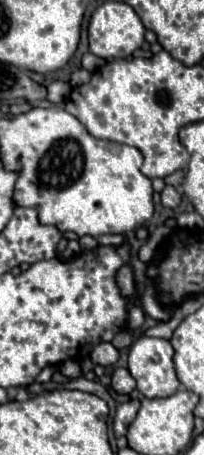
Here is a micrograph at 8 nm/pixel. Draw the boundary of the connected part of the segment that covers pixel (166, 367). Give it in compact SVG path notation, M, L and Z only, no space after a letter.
M142 336L130 346L128 370L134 376L136 388L142 396L146 396L146 398L168 398L180 390L180 382L178 382L174 366L172 366L172 354L174 354L172 344L164 338Z

